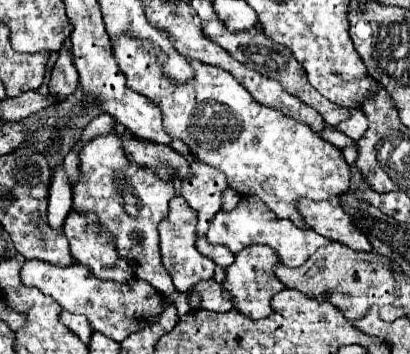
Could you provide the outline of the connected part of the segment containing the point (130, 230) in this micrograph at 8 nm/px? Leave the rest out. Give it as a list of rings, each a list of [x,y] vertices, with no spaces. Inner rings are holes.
[[[120,129],[120,135],[114,135],[114,133],[98,135],[90,143],[84,143],[80,147],[80,151],[78,151],[80,177],[78,177],[76,185],[72,187],[74,209],[82,211],[82,213],[94,211],[100,219],[100,225],[114,233],[116,249],[130,263],[130,267],[134,269],[134,275],[138,279],[148,281],[162,295],[166,295],[166,299],[170,299],[170,303],[174,303],[178,317],[182,317],[190,311],[188,297],[174,289],[172,279],[160,261],[160,249],[158,249],[158,223],[162,219],[166,219],[168,201],[172,197],[176,197],[176,189],[174,189],[174,183],[166,183],[166,181],[158,179],[152,171],[146,171],[146,167],[140,167],[138,163],[130,163],[130,159],[126,159],[126,153],[124,153],[124,147],[120,141],[122,137],[134,137],[134,135]],[[116,173],[122,173],[126,177],[126,181],[134,187],[134,197],[138,203],[134,205],[132,213],[126,211],[126,203],[124,203],[118,187],[114,185]]]

